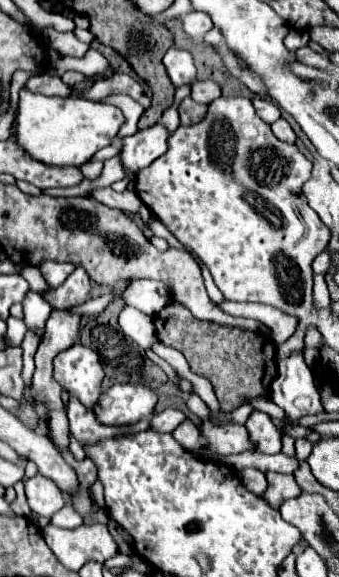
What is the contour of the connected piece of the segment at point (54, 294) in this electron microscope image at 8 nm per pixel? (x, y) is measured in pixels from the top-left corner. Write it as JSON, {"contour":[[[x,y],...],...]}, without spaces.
{"contour":[[[77,266],[77,270],[55,290],[51,290],[49,294],[43,294],[43,298],[53,306],[53,308],[73,308],[83,304],[89,298],[91,292],[91,280],[87,276],[87,272]]]}

